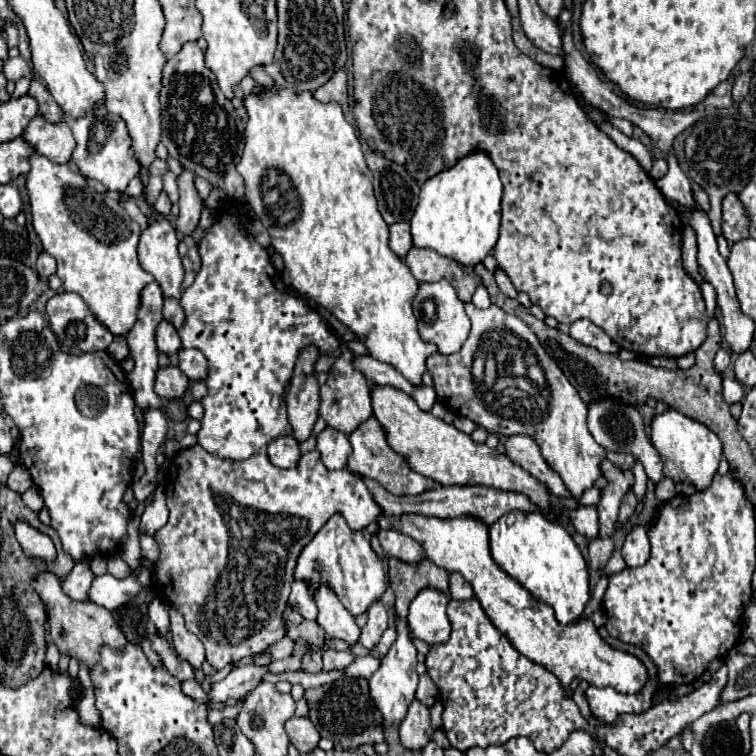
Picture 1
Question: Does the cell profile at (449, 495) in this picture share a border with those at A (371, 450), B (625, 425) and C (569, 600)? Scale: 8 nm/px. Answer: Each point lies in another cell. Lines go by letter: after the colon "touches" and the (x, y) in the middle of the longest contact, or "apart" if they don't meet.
A: touches (393, 493)
B: apart
C: touches (513, 511)

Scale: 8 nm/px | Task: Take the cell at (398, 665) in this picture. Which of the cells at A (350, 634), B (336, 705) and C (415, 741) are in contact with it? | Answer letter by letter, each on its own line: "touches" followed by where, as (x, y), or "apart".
A: apart
B: touches (375, 705)
C: touches (407, 711)

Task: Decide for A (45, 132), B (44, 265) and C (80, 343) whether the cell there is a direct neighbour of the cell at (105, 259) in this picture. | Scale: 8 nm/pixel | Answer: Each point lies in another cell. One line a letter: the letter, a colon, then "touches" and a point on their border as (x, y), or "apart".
A: touches (50, 159)
B: touches (52, 257)
C: touches (92, 315)

